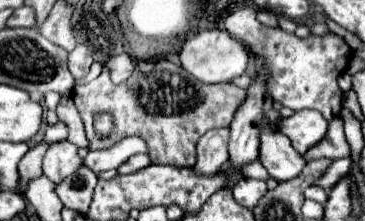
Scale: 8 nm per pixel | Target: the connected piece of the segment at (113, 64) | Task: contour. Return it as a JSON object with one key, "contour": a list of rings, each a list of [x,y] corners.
{"contour":[[[128,54],[112,56],[112,58],[108,58],[108,62],[104,62],[104,66],[108,68],[114,84],[120,84],[120,82],[128,80],[134,72],[134,64],[132,64],[132,58]]]}

